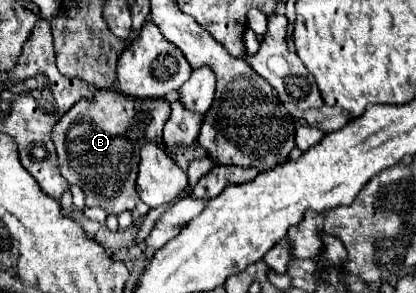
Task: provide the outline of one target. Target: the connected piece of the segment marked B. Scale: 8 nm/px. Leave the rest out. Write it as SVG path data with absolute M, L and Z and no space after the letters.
M117 88L111 90L95 90L93 100L79 100L53 128L53 142L59 154L59 170L69 184L81 184L87 194L87 208L99 206L107 214L119 214L123 210L133 210L137 200L135 178L139 166L139 152L143 142L161 140L163 126L169 120L171 108L165 98L161 100L129 100L129 96L121 96Z

